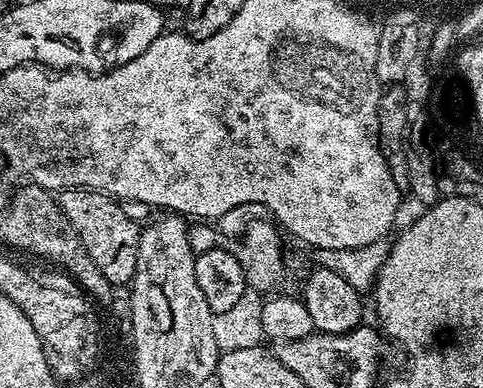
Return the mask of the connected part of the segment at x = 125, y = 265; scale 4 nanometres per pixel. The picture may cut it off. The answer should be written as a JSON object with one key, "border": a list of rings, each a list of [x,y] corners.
{"border":[[[76,188],[74,192],[61,191],[56,201],[79,243],[86,248],[105,278],[114,286],[129,285],[136,274],[136,242],[140,226],[123,209],[125,207],[115,197],[88,188]]]}

